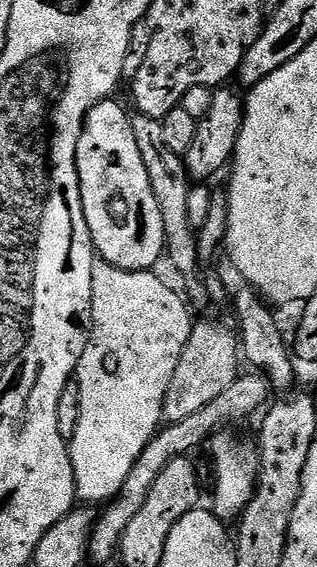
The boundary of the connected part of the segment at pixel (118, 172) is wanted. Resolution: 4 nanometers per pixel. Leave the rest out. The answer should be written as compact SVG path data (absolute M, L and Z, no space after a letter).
M116 98L98 102L86 114L82 134L78 138L76 169L80 183L82 210L95 255L110 266L118 266L131 272L146 272L155 269L156 263L162 260L166 247L164 242L162 215L158 210L154 190L150 190L150 174L142 163L142 154L138 151L138 142L134 142L132 116Z

